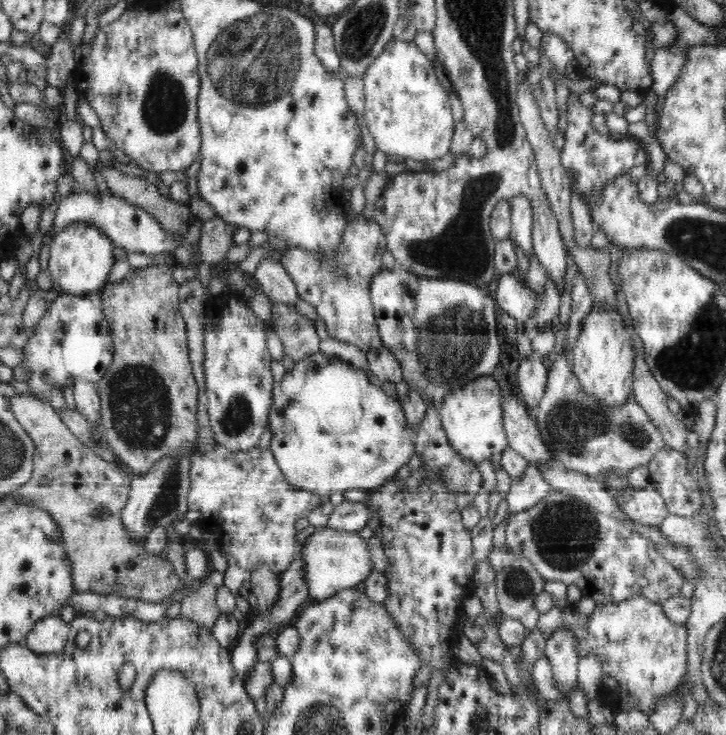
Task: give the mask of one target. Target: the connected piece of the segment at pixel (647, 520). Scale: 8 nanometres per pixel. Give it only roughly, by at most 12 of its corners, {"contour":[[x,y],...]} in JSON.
{"contour":[[652,486],[614,497],[627,518],[660,528],[669,511]]}

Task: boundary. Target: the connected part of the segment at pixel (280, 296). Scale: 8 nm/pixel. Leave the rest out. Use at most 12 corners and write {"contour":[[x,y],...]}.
{"contour":[[276,258],[254,272],[270,300],[294,306],[296,283]]}

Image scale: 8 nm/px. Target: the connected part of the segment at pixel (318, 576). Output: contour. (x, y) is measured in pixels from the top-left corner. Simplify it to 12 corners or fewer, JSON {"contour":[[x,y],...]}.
{"contour":[[317,528],[298,550],[309,596],[356,589],[372,574],[358,534]]}

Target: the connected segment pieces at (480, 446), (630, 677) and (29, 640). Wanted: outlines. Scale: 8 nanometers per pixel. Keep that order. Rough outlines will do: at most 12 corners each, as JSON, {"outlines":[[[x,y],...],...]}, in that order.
{"outlines":[[[482,375],[439,408],[450,445],[479,466],[508,448],[502,390]],[[642,596],[540,613],[602,664],[614,712],[649,715],[682,685],[687,628]],[[45,616],[23,643],[34,653],[65,651],[70,625]]]}

